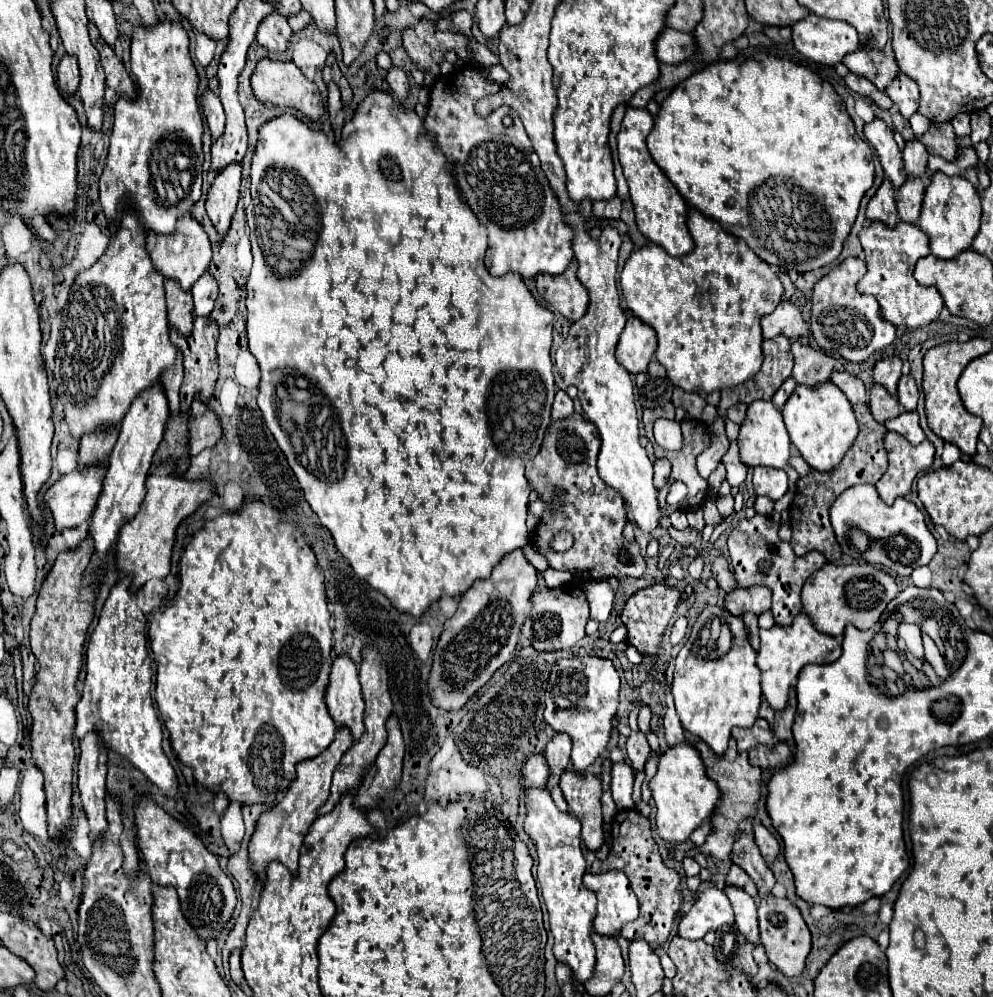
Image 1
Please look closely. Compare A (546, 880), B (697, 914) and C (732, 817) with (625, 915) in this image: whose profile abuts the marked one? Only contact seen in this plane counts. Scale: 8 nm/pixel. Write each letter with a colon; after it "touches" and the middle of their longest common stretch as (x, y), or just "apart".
A: touches (595, 897)
B: apart
C: apart

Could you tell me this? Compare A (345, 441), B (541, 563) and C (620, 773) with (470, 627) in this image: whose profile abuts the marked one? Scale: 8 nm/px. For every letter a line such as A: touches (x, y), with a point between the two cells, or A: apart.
A: touches (492, 570)
B: touches (528, 560)
C: apart

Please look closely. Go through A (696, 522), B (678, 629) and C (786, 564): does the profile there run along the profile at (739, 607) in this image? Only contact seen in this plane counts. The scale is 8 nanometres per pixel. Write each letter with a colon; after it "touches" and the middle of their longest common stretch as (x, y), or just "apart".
A: apart
B: apart
C: touches (761, 585)

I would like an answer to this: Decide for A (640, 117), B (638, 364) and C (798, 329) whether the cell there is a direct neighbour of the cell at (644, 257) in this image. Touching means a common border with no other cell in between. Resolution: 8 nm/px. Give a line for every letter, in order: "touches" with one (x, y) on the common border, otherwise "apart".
A: touches (689, 235)
B: touches (652, 328)
C: touches (766, 315)

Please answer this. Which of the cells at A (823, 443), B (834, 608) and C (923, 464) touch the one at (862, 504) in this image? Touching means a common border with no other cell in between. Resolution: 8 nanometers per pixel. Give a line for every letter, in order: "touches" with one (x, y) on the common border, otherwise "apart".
A: apart
B: touches (866, 562)
C: touches (884, 501)

